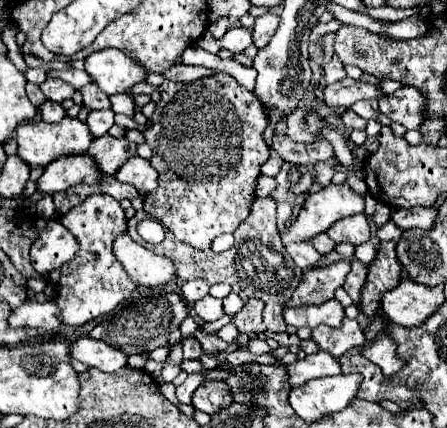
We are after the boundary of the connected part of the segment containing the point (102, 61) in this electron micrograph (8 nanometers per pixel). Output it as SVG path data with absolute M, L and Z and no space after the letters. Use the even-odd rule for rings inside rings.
M104 49L88 55L84 69L108 95L124 93L148 77L148 69L120 49Z

